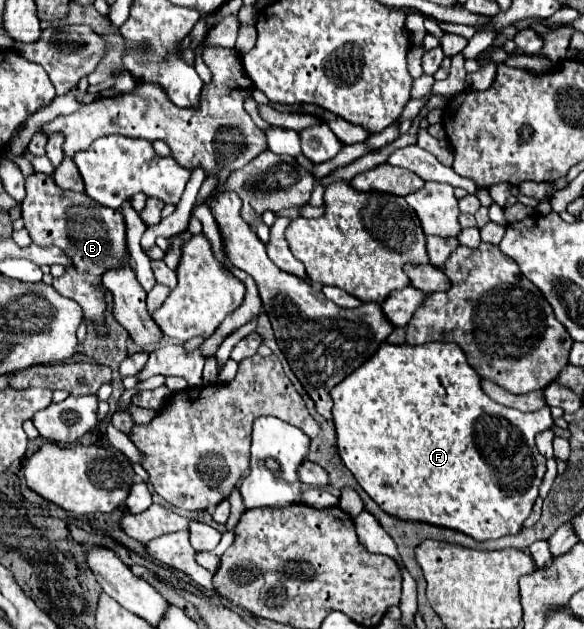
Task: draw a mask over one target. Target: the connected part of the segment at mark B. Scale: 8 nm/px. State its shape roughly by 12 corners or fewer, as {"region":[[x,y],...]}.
{"region":[[43,173],[21,203],[35,245],[71,267],[53,289],[107,335],[101,277],[129,255],[119,209]]}

